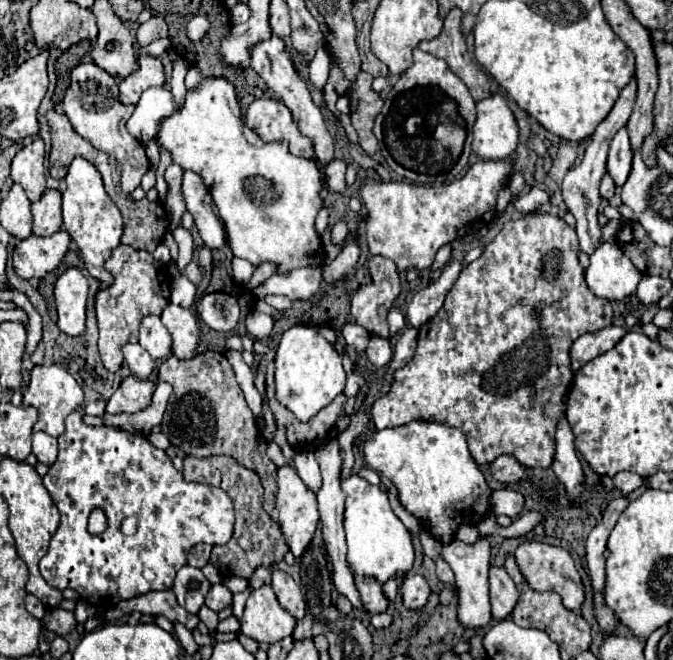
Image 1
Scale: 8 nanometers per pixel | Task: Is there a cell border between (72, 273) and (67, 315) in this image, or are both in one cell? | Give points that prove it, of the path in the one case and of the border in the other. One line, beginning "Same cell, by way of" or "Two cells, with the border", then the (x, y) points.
Same cell, by way of (82, 296)

